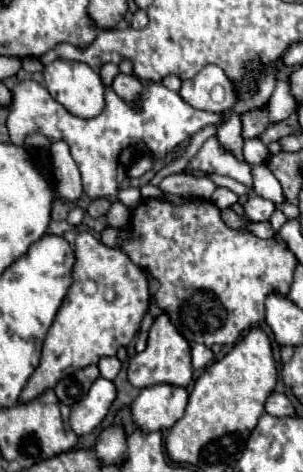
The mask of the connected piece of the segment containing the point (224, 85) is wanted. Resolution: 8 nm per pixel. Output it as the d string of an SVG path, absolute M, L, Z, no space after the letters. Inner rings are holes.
M214 64L204 66L194 78L184 80L178 94L194 108L208 112L226 112L236 102L236 94L232 92L228 76ZM216 90L220 90L218 96Z

